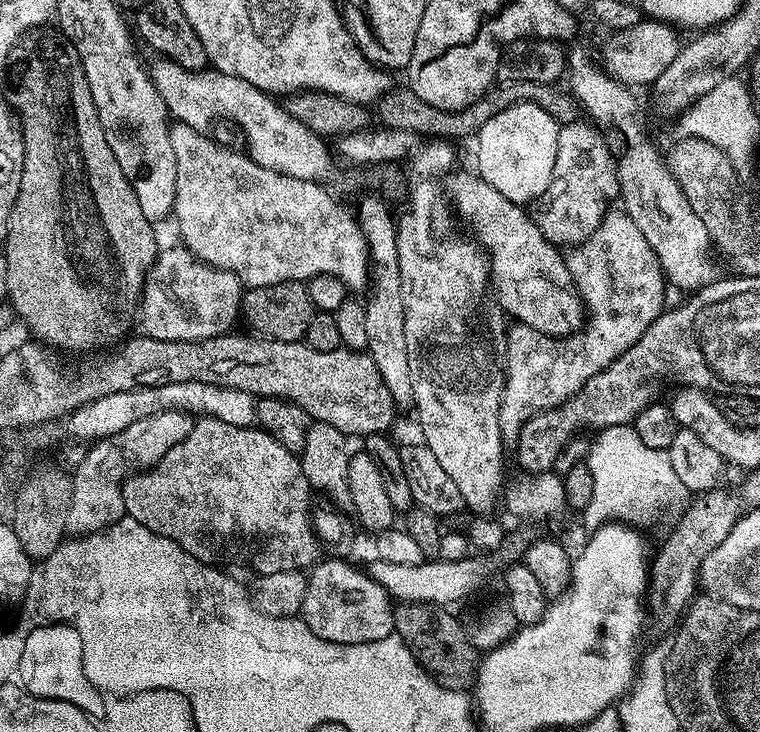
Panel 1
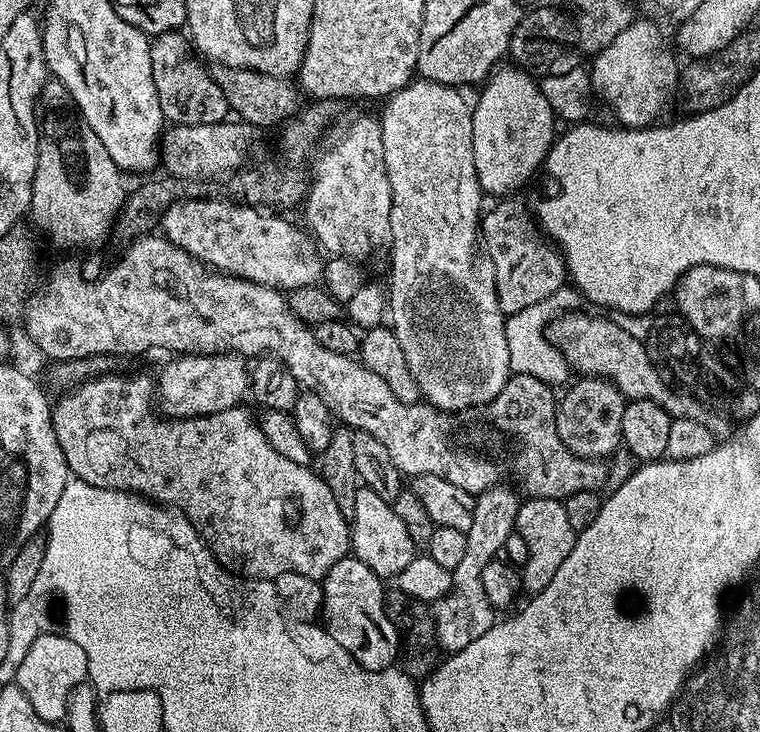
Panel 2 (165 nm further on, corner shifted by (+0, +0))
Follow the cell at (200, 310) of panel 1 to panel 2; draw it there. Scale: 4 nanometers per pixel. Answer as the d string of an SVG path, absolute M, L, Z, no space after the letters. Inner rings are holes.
M162 234L141 236L140 239L129 243L123 250L125 252L121 254L120 261L113 268L106 269L101 274L100 280L96 281L87 280L80 273L79 266L71 264L68 260L54 265L52 273L48 276L48 281L44 284L44 289L37 296L35 293L34 298L28 300L27 307L23 312L22 328L38 344L38 348L49 361L87 360L90 356L107 356L109 358L115 358L115 356L140 356L143 352L150 351L151 348L165 348L166 351L172 352L168 354L230 352L245 358L260 358L267 354L276 357L287 366L290 374L294 374L296 383L300 385L301 389L318 394L318 398L322 398L322 402L326 402L326 406L332 411L333 417L341 425L358 432L374 434L374 438L378 438L378 442L382 442L382 446L386 446L386 454L390 454L390 462L394 462L394 466L405 477L415 478L422 474L438 474L438 478L446 478L446 482L454 482L454 486L462 486L462 490L479 494L485 492L487 488L503 485L507 481L504 479L509 476L510 479L517 480L520 483L521 489L519 488L519 491L525 497L554 498L561 502L579 492L595 492L603 489L608 484L609 465L603 459L591 460L590 458L576 457L566 448L565 443L558 436L558 430L555 428L557 397L552 397L553 389L549 385L543 384L541 380L530 374L513 374L509 376L506 386L495 398L485 404L479 404L477 408L468 408L465 412L439 412L427 402L414 404L398 402L398 398L394 398L394 390L390 390L390 386L386 386L386 382L382 382L382 378L378 378L378 374L374 374L374 370L370 370L364 364L361 364L359 359L346 354L334 354L331 350L326 350L326 346L322 346L322 342L318 342L315 331L309 325L304 324L302 318L298 318L298 314L294 314L294 310L288 305L287 295L281 292L280 289L262 286L258 282L250 282L237 276L225 276L224 273L201 264L190 254L186 254L186 250L182 250L170 243Z

